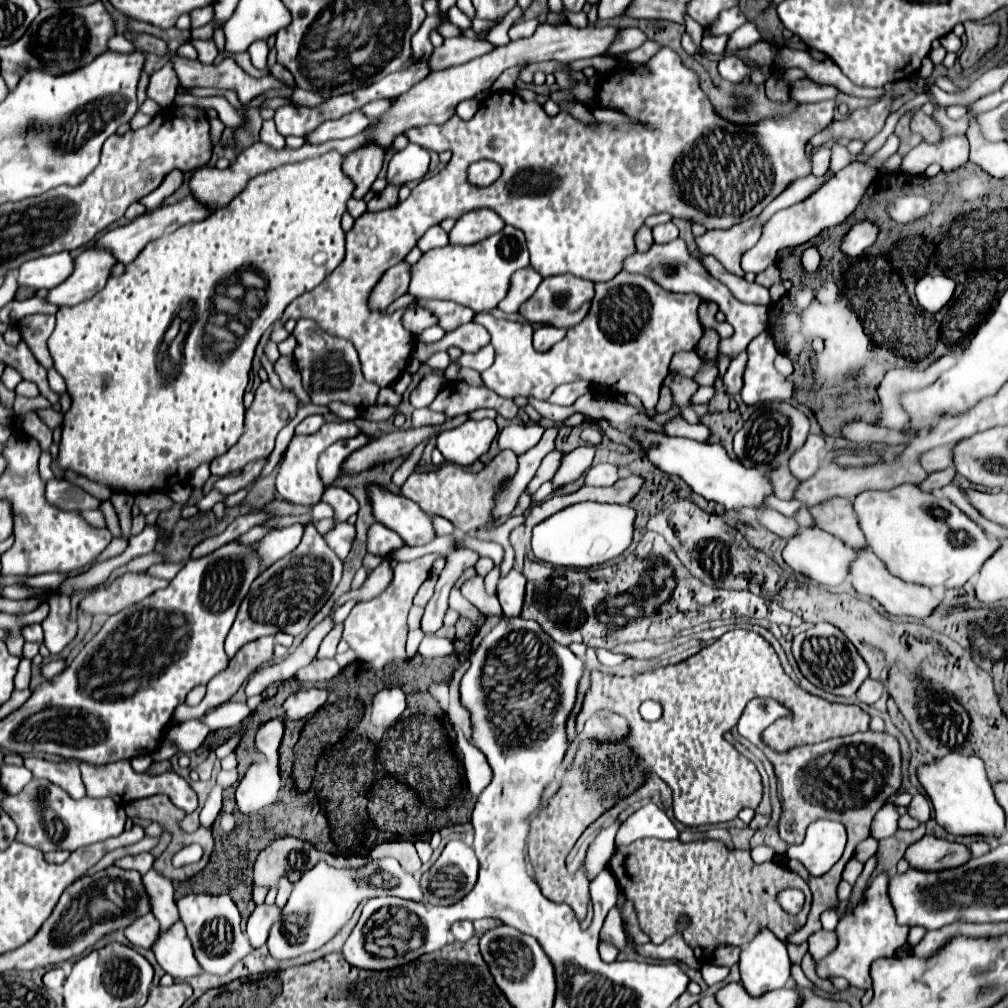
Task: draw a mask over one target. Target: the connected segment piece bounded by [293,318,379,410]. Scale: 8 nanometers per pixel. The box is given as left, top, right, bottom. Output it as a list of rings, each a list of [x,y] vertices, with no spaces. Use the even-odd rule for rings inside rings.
[[[297,320],[297,326],[293,330],[293,336],[297,340],[295,348],[295,364],[301,372],[301,382],[305,392],[309,394],[313,404],[329,404],[329,402],[343,402],[349,406],[355,406],[359,410],[365,410],[375,404],[375,398],[379,394],[379,386],[371,384],[363,378],[357,350],[351,342],[345,338],[333,338],[325,334],[313,320]]]

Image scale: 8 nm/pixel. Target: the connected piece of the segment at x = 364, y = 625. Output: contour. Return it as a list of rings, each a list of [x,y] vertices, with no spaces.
[[[427,554],[423,558],[411,562],[397,562],[395,578],[391,586],[371,602],[357,604],[345,620],[343,638],[349,648],[357,654],[361,662],[367,662],[371,668],[381,670],[385,664],[393,660],[407,660],[405,656],[405,638],[407,638],[407,612],[411,608],[411,600],[417,594],[419,586],[427,580],[431,572],[431,564],[435,562],[435,554]]]

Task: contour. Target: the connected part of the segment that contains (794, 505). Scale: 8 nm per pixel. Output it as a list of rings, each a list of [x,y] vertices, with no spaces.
[[[767,496],[767,508],[773,508],[785,516],[795,516],[799,506],[803,506],[803,504],[799,504],[797,500],[779,500],[775,496]]]

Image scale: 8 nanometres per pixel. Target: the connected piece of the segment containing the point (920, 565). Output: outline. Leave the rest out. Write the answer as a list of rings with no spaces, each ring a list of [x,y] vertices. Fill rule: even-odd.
[[[901,484],[891,490],[867,490],[853,500],[853,508],[867,546],[881,558],[891,574],[905,582],[959,588],[977,574],[983,562],[999,548],[999,542],[987,540],[983,530],[953,502],[933,492],[921,492],[919,486],[913,484]],[[959,530],[967,534],[967,542],[961,546],[953,542]]]

